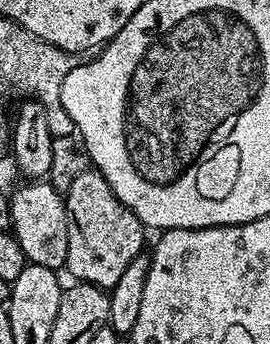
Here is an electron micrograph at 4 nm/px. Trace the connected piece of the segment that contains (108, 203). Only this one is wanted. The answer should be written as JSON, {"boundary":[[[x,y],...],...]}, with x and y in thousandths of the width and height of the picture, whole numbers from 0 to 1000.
{"boundary":[[[352,491],[307,494],[263,544],[233,564],[248,619],[248,759],[244,791],[259,788],[289,823],[333,823],[356,834],[415,840],[441,802],[500,759],[507,741],[541,727],[533,648],[426,573],[411,538]]]}

